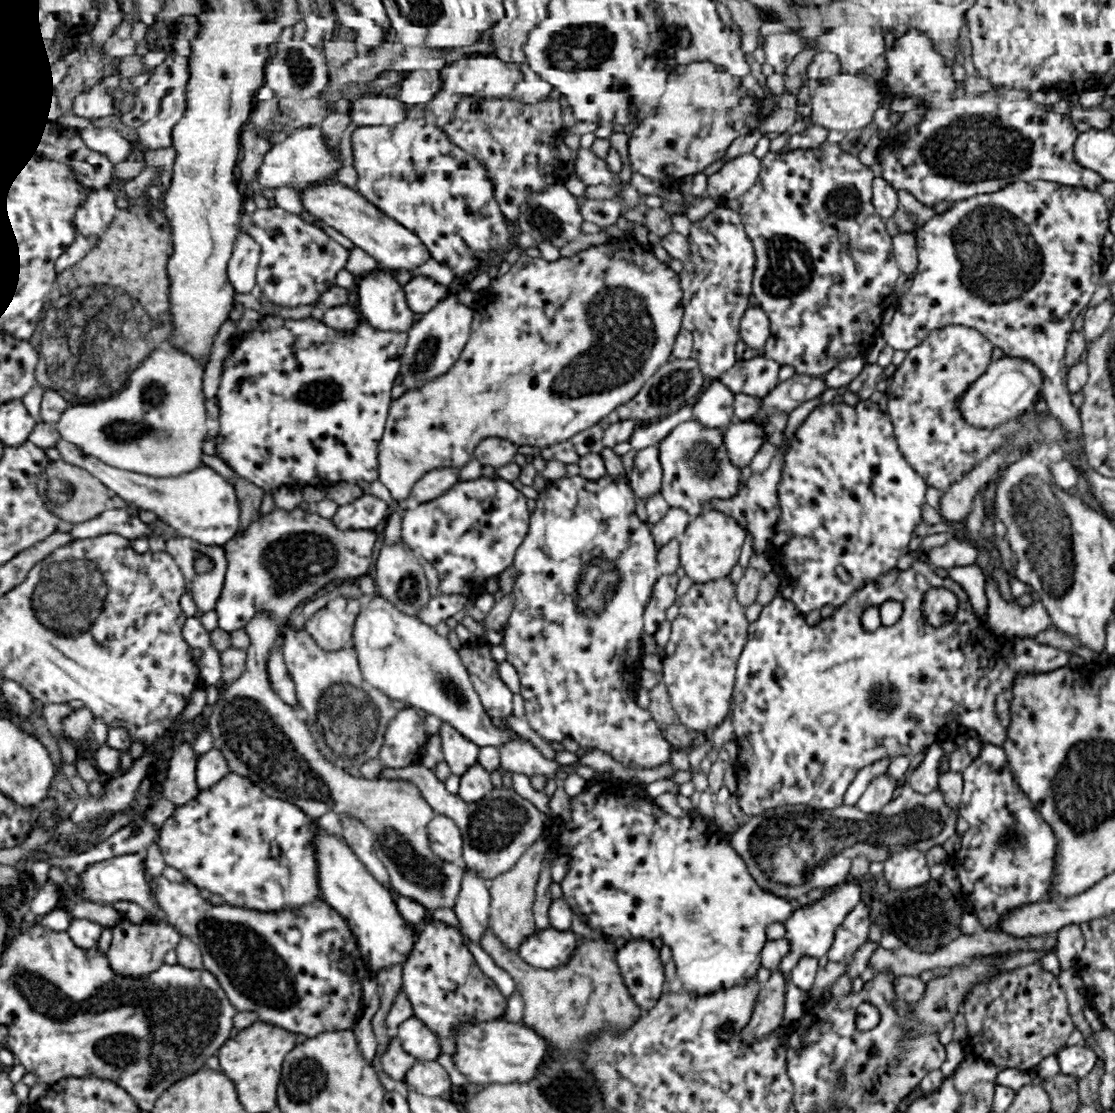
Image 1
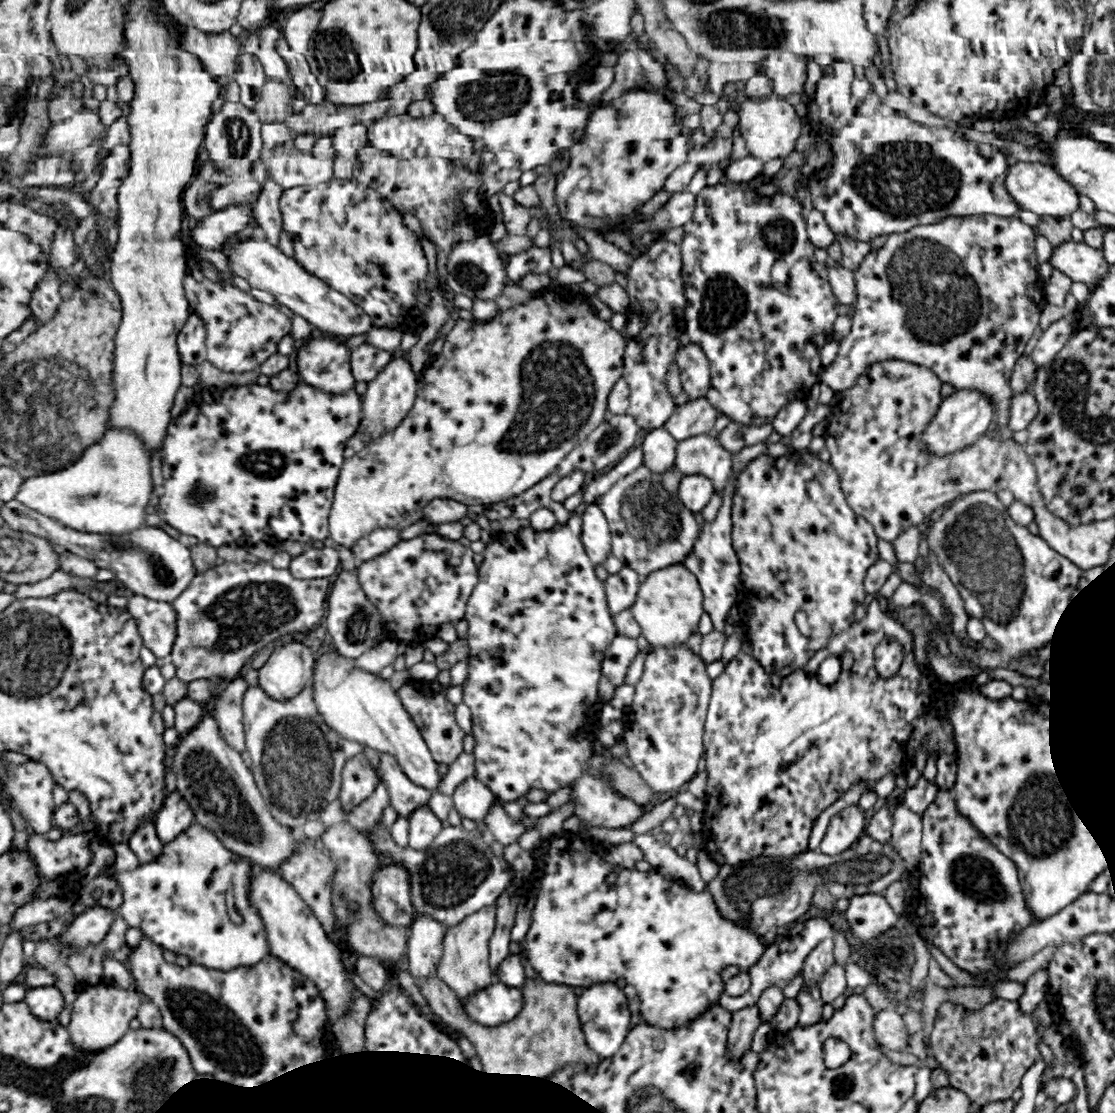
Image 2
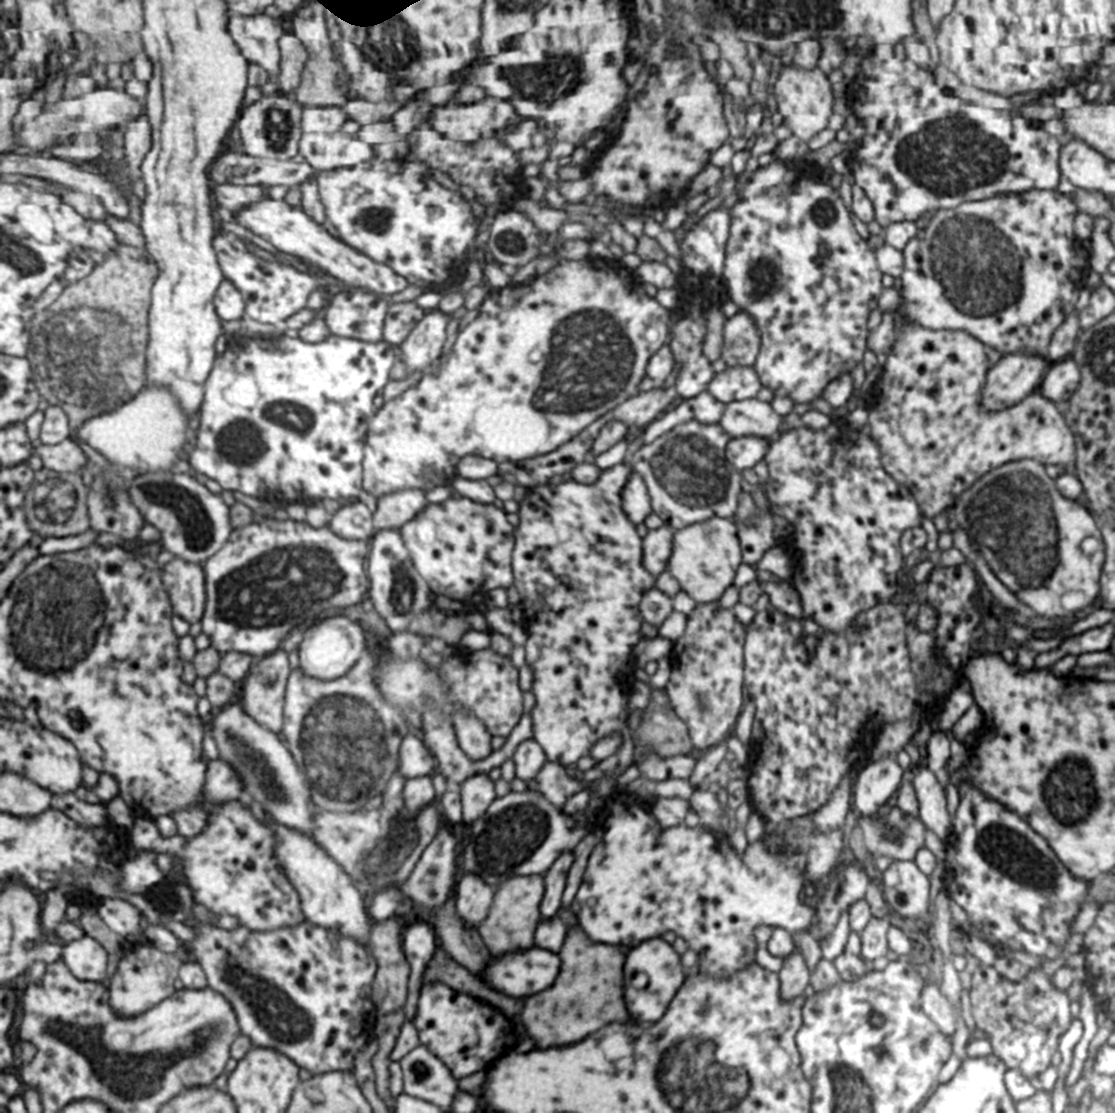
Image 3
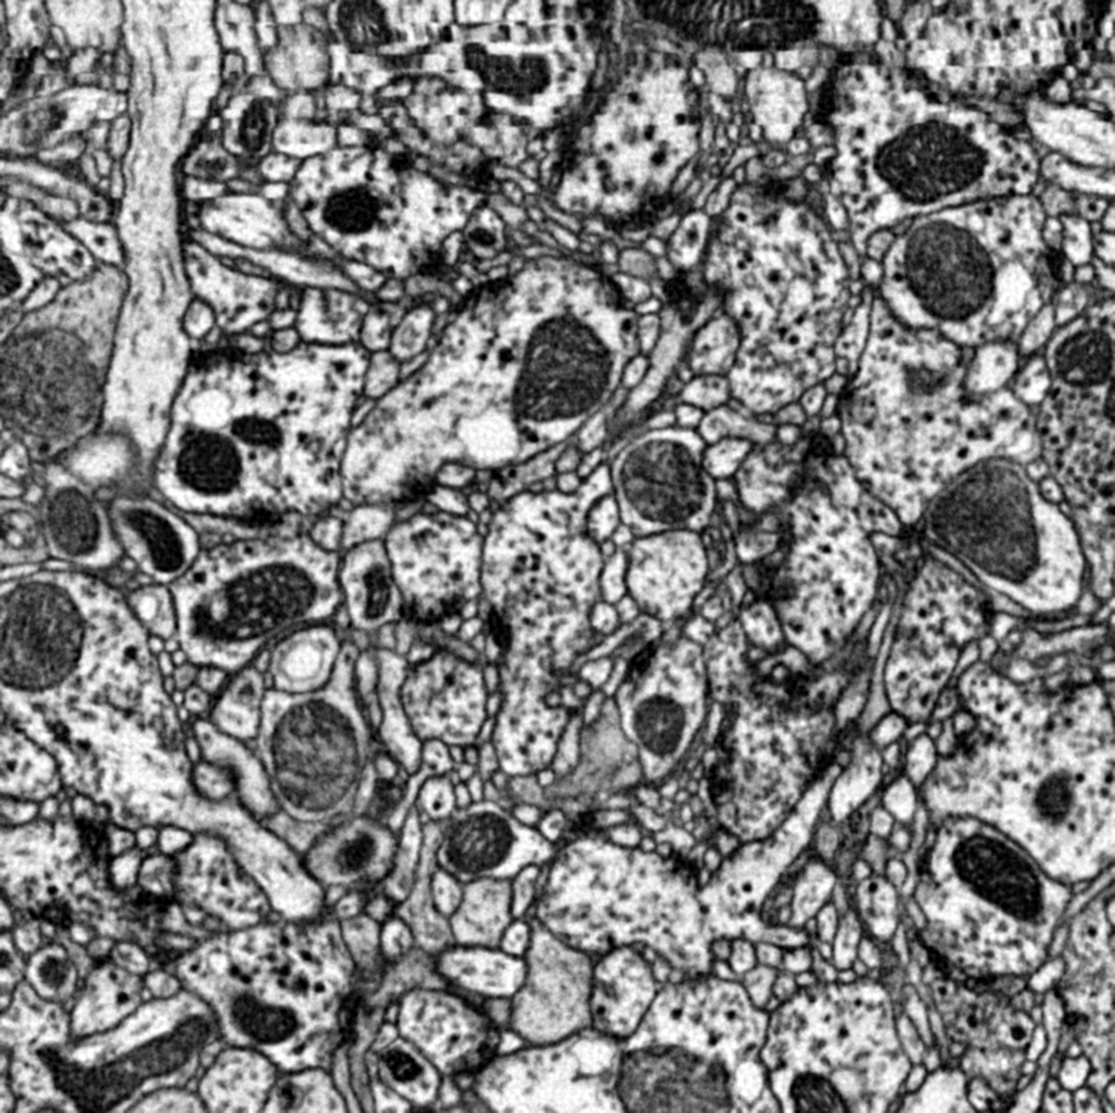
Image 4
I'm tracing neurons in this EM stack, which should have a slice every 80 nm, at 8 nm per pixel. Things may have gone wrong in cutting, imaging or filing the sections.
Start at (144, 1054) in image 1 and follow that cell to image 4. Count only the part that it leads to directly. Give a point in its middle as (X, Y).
(96, 1080)

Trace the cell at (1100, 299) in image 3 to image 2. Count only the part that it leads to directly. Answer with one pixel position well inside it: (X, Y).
(1059, 332)

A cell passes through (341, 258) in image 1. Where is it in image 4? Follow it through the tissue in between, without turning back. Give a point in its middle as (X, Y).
(240, 300)

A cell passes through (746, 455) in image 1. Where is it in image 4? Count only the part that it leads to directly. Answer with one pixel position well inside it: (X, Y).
(721, 459)

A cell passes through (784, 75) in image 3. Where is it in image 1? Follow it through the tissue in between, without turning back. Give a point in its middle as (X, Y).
(847, 104)

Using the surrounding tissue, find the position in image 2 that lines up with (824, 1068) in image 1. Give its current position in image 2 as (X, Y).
(794, 1105)

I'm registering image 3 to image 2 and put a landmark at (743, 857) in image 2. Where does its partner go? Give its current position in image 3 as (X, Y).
(783, 811)

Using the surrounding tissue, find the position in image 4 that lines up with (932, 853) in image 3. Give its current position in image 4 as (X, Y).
(907, 866)

